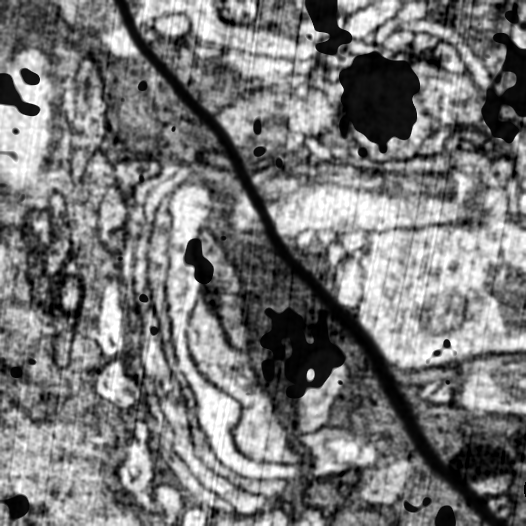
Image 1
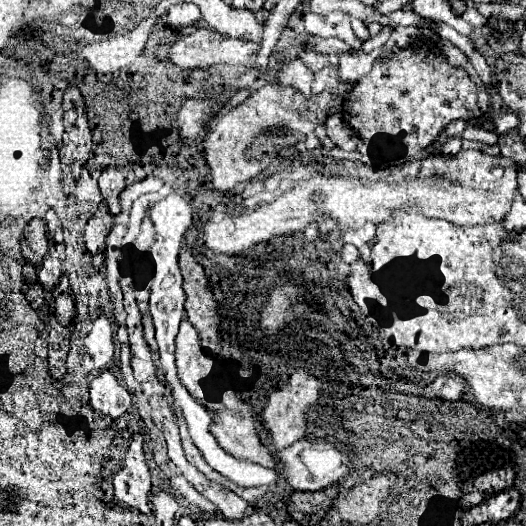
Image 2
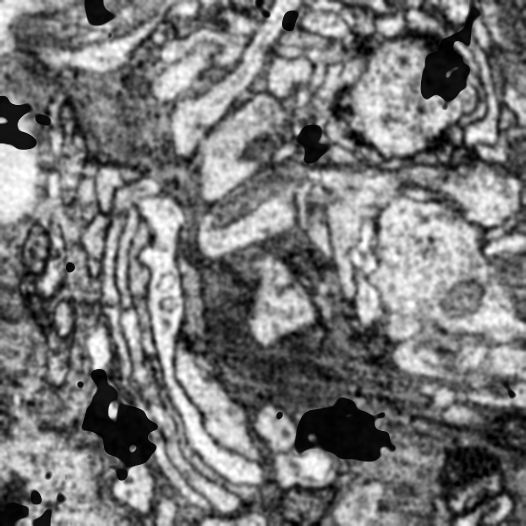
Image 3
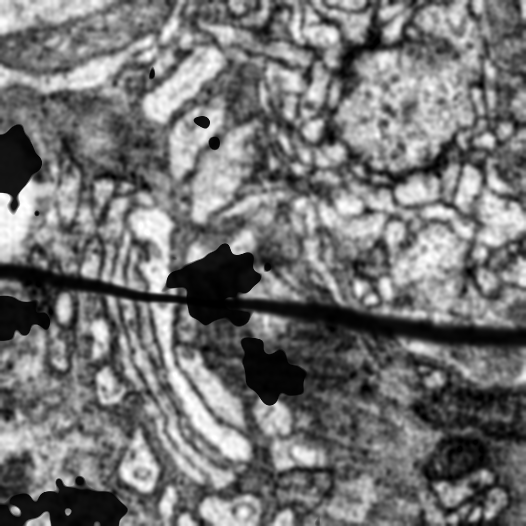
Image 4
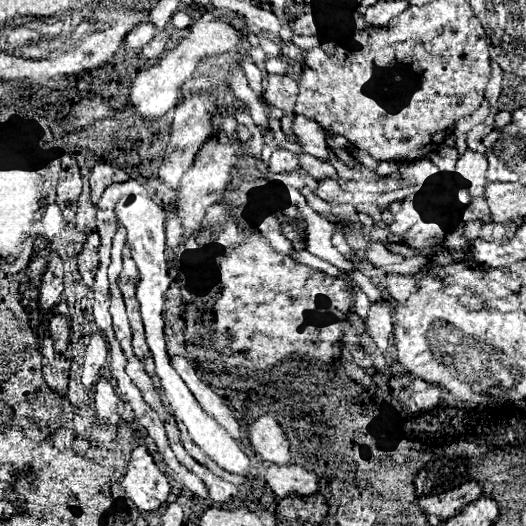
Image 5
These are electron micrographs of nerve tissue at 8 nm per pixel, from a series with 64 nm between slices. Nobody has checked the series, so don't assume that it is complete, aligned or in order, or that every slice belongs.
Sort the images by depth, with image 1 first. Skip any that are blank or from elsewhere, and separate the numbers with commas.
1, 2, 3, 4, 5

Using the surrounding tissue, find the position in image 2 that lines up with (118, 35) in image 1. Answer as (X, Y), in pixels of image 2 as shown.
(105, 44)

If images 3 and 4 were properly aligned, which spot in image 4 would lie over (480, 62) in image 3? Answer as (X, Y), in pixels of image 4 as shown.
(479, 74)

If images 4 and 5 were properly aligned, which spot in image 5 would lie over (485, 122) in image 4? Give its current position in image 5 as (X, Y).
(485, 110)

